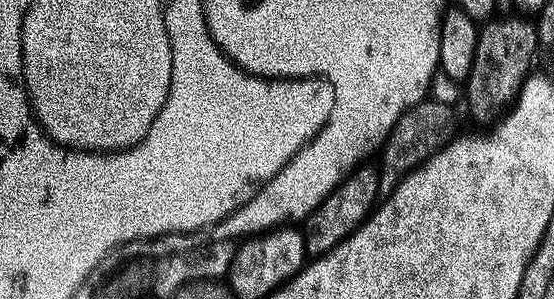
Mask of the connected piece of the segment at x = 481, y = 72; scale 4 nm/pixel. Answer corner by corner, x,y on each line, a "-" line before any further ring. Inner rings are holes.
515,16
505,21
489,20
477,32
474,63
466,82
466,99
468,95
468,109
480,127
495,125
516,104
516,96
533,72
532,60
538,50
538,29
533,22
532,25
528,22
531,20

